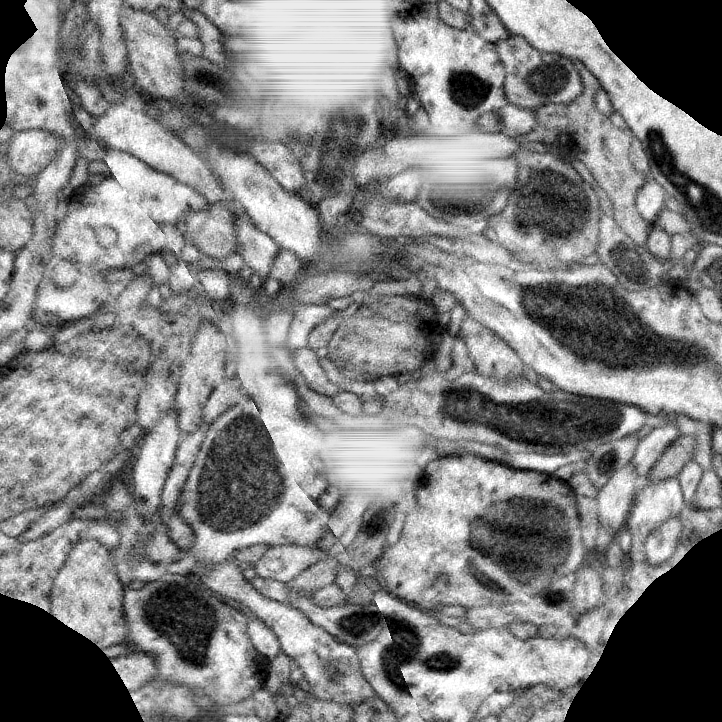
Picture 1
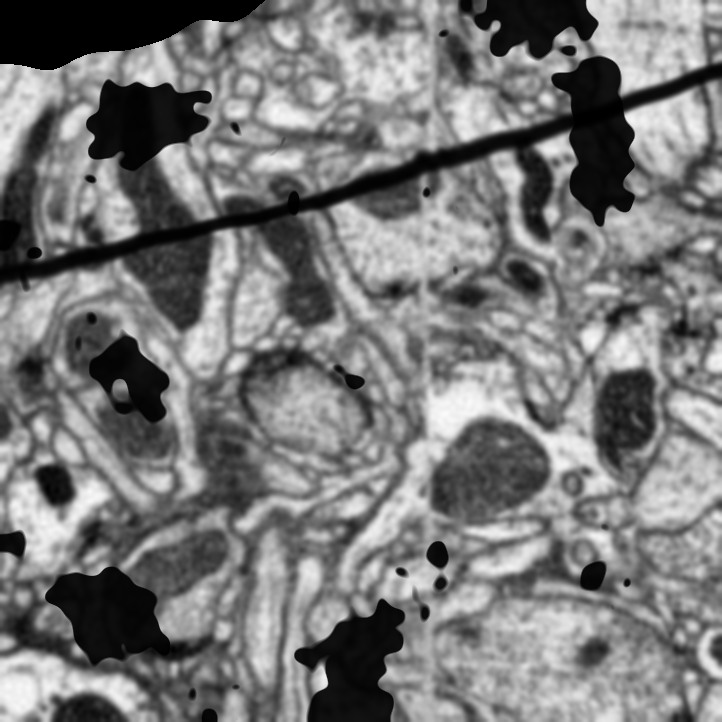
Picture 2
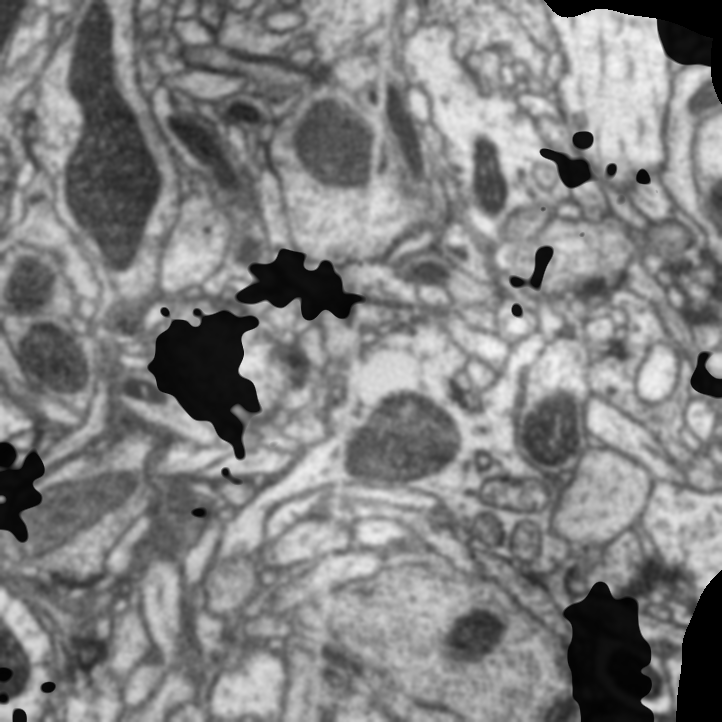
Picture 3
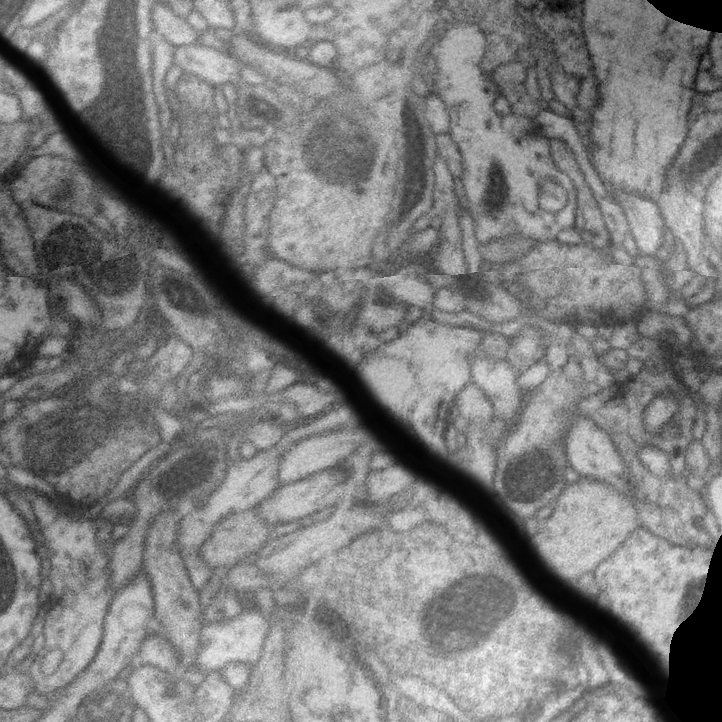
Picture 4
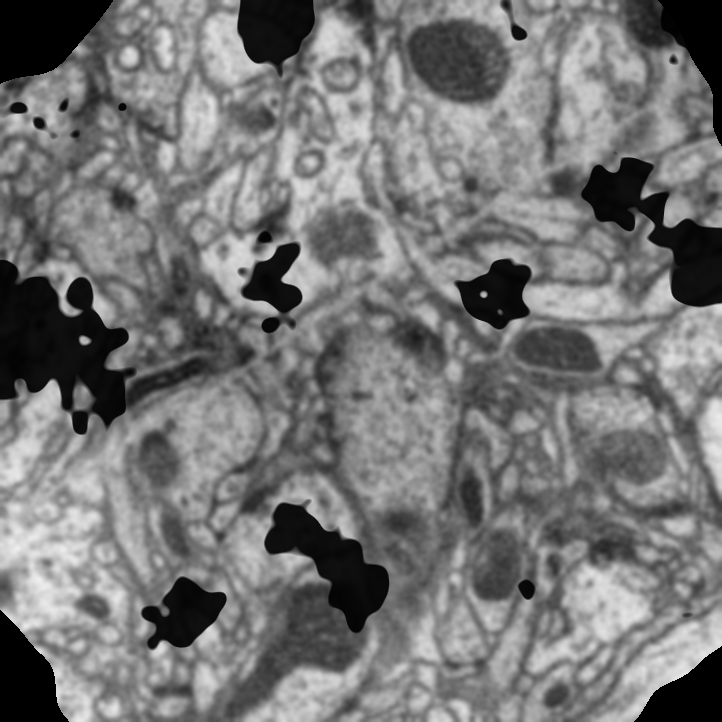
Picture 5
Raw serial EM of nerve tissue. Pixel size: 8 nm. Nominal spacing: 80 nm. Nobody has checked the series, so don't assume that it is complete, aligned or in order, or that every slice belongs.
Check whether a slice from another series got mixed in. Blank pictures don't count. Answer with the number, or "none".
none

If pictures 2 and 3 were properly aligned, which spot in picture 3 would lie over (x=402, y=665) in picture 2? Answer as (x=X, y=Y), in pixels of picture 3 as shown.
(x=295, y=618)

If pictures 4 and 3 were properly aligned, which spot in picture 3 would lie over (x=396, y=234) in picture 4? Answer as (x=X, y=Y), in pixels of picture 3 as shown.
(x=403, y=228)

